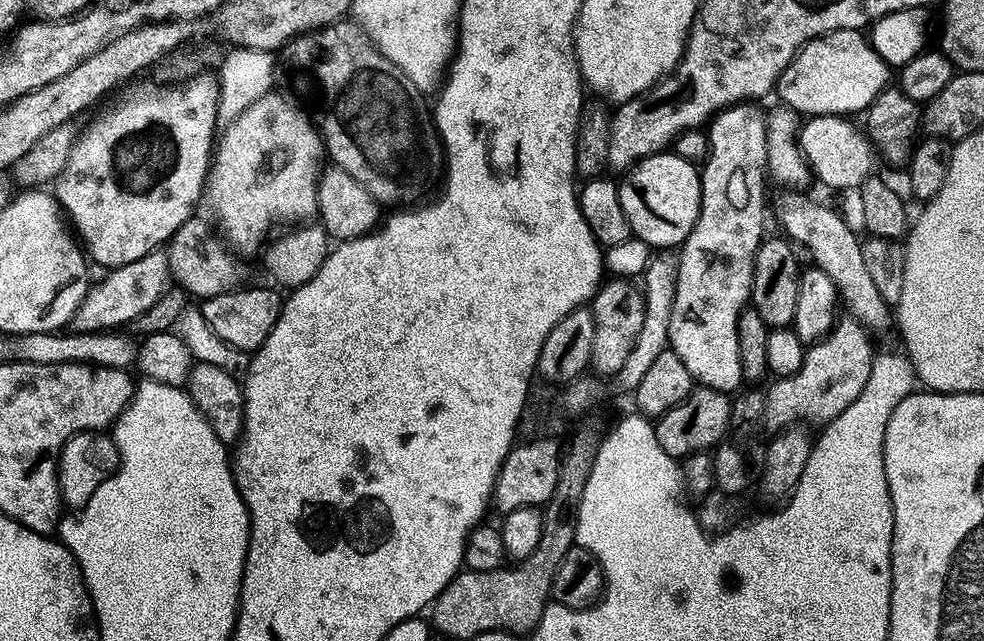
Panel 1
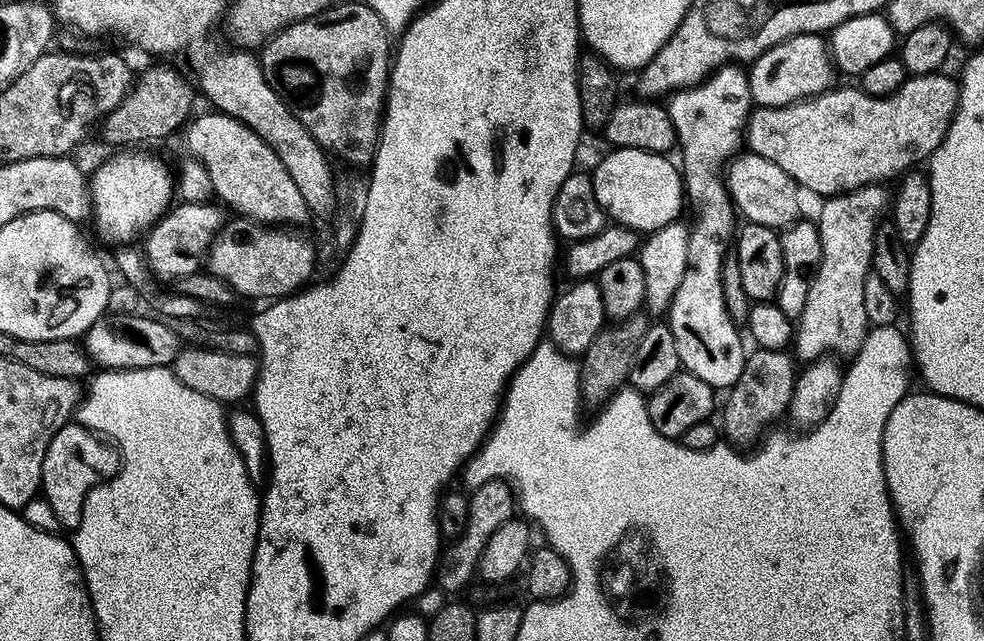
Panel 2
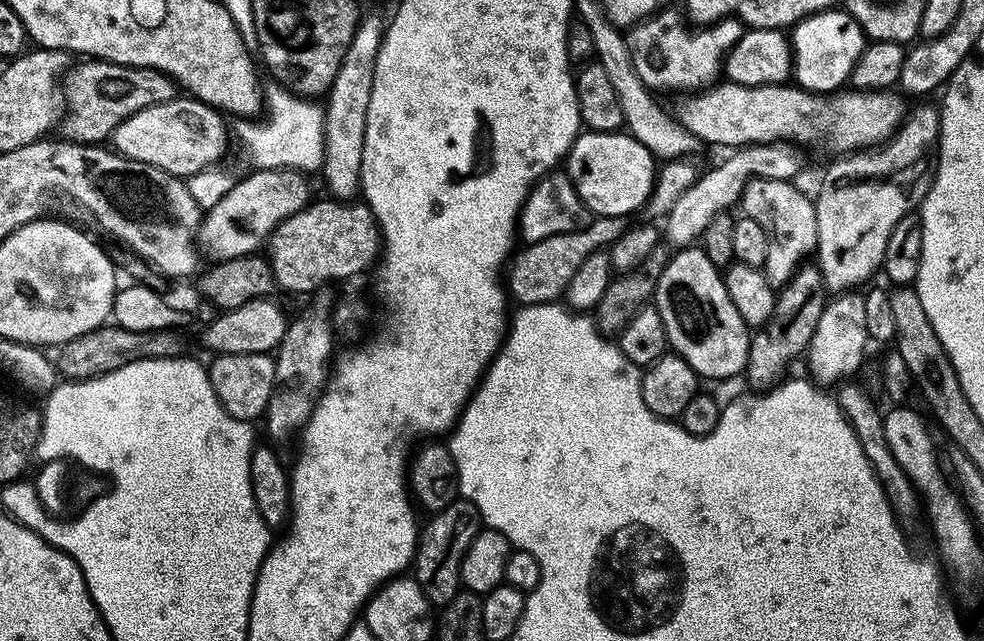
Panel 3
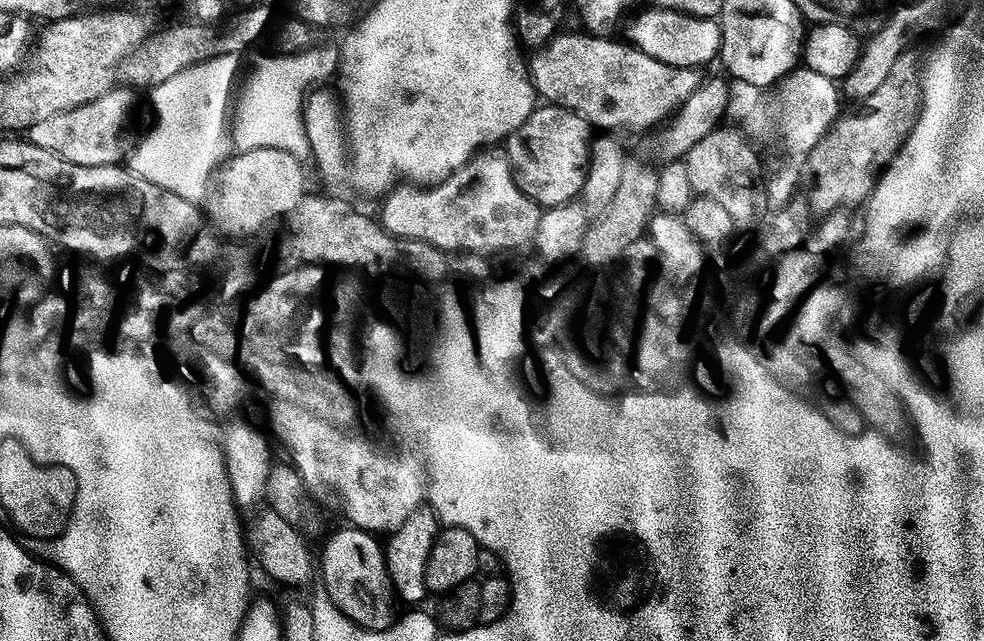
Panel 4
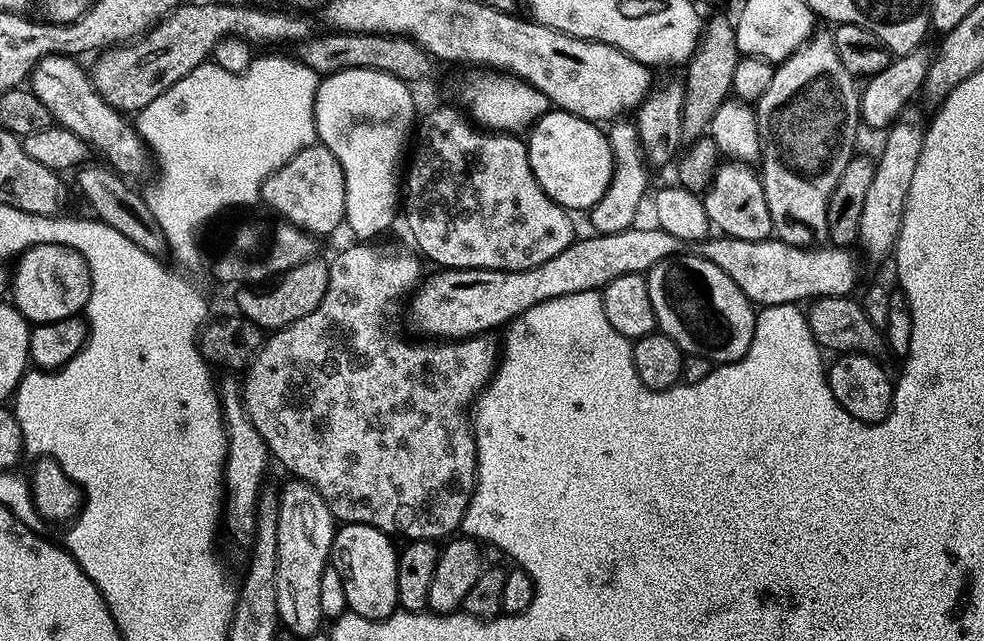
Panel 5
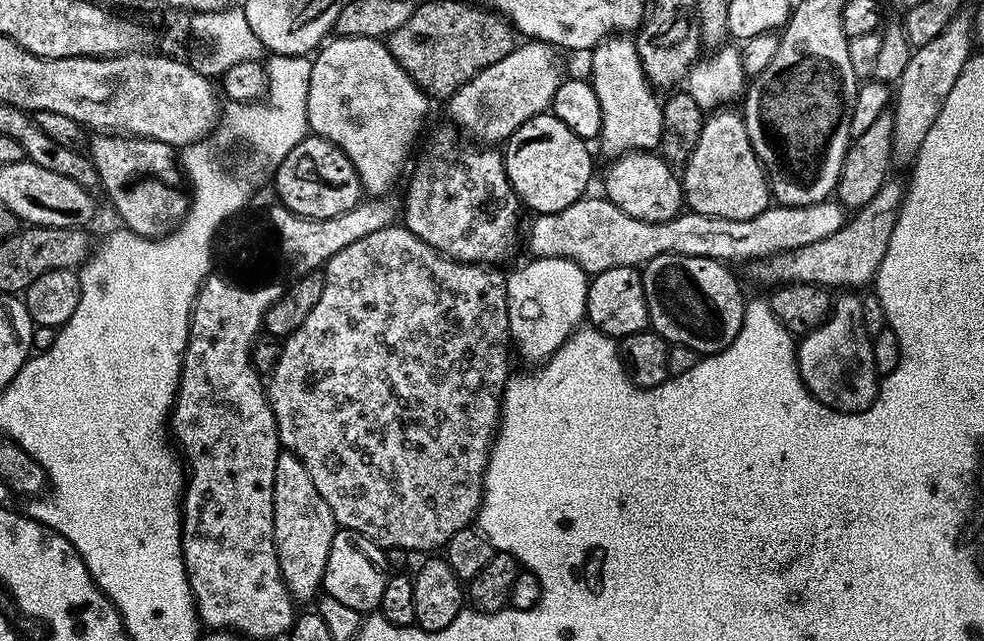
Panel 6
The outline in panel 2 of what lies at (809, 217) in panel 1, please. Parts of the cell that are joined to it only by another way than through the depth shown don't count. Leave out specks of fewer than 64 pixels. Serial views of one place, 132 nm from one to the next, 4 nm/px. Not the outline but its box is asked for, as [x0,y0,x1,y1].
[726,150,802,230]

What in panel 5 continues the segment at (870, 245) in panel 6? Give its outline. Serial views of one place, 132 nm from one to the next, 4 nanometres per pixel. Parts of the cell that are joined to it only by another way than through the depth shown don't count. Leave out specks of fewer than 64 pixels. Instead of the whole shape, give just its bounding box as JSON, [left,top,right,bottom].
[408,226,860,342]

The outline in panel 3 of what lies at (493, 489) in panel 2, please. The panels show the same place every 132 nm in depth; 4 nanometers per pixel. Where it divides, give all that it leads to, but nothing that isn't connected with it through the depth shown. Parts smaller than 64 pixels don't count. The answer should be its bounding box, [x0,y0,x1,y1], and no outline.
[412,498,482,606]

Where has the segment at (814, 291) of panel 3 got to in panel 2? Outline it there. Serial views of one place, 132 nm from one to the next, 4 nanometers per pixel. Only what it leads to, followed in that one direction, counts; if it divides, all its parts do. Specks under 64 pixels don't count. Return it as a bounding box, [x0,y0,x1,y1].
[722,347,798,446]

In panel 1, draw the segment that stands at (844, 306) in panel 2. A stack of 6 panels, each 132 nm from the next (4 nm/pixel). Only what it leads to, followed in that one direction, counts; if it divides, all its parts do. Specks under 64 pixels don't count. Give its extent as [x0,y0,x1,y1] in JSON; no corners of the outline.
[764,318,874,430]

